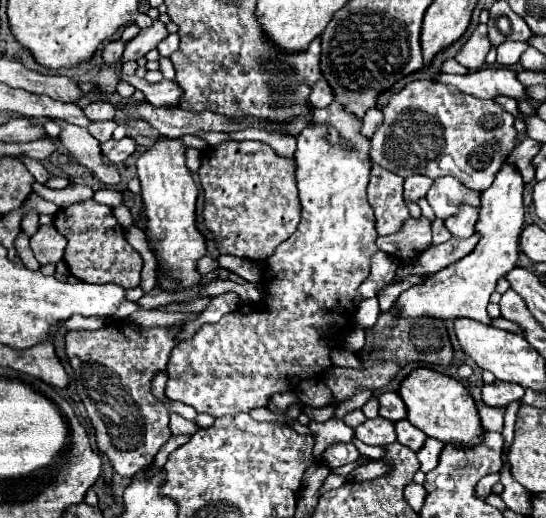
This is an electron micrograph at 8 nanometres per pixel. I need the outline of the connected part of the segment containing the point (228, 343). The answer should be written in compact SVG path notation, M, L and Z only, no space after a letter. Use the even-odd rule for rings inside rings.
M334 100L330 106L326 108L318 108L314 110L314 120L318 120L318 124L314 124L314 128L304 128L298 136L298 148L294 152L294 158L296 158L296 186L298 186L298 198L300 198L300 224L298 224L298 230L286 240L282 242L272 256L266 258L266 270L264 270L264 276L266 280L262 280L262 300L256 302L256 304L242 304L236 312L230 312L226 316L222 316L220 322L216 324L204 324L192 338L180 342L174 346L167 371L169 374L168 386L166 386L166 396L170 400L180 400L188 406L192 406L196 412L204 412L204 414L210 414L212 418L220 418L220 416L236 416L238 412L250 412L254 408L264 408L268 404L268 400L274 396L274 394L280 394L280 392L292 392L302 380L312 380L312 378L322 378L322 374L332 366L332 360L330 360L330 352L332 348L338 348L340 346L340 334L346 330L346 326L352 324L352 314L354 310L358 308L358 304L364 300L358 292L358 286L370 276L370 264L372 264L372 254L378 252L378 246L374 244L376 240L376 228L374 228L374 210L370 208L368 200L366 200L366 186L368 186L368 180L370 180L370 168L372 168L372 162L370 162L370 156L368 156L368 150L370 150L370 142L358 132L358 128L362 126L360 120L354 120L348 116L348 112L342 112L342 106ZM322 124L334 124L338 128L338 132L342 132L342 136L346 136L350 142L352 142L352 148L340 148L340 146L332 146L332 144L326 144L326 132L322 132Z

